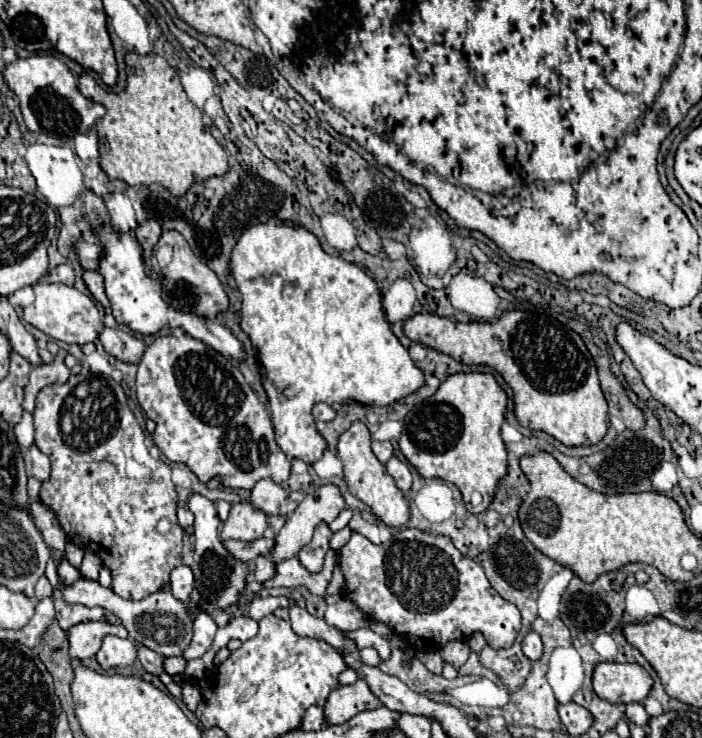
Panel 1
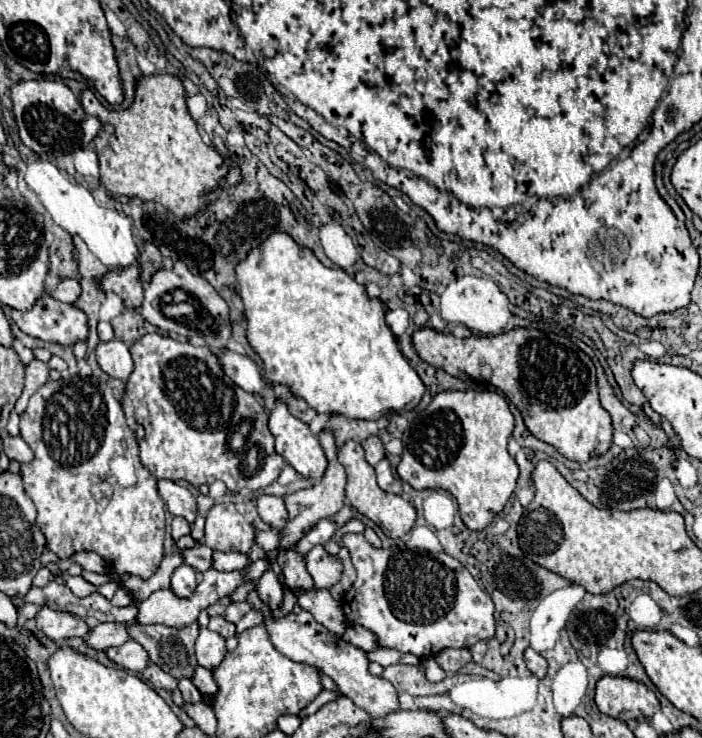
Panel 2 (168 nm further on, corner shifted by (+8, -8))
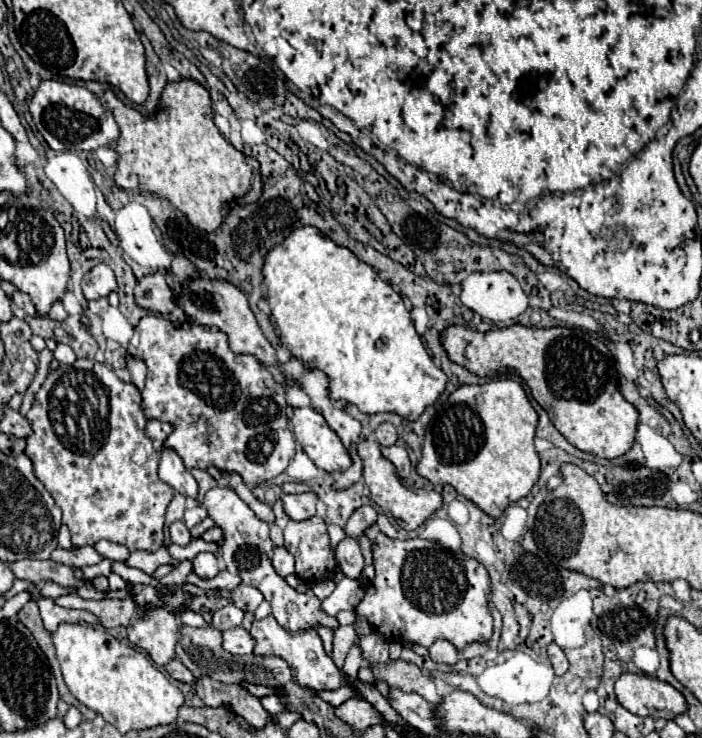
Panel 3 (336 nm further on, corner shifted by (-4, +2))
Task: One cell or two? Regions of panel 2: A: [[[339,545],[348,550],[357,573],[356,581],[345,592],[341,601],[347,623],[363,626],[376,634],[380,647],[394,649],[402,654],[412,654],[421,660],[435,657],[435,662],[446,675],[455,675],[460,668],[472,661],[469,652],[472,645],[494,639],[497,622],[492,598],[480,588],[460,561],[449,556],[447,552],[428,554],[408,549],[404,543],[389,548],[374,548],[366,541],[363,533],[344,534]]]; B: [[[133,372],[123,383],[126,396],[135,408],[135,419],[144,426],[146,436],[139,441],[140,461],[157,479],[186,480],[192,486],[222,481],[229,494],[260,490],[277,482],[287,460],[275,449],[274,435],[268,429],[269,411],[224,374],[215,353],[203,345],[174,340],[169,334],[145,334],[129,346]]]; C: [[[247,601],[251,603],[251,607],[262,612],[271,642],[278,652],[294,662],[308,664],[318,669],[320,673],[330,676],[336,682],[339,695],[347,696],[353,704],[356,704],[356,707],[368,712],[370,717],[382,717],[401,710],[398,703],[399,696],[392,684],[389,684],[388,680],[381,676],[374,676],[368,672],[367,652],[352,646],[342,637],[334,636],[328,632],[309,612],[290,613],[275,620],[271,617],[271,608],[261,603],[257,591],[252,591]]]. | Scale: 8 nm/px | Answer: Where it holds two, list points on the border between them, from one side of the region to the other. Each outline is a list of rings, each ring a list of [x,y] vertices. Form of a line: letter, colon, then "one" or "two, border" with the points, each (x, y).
A: two, border (468, 649), (465, 647), (446, 647), (435, 657)
B: one
C: one

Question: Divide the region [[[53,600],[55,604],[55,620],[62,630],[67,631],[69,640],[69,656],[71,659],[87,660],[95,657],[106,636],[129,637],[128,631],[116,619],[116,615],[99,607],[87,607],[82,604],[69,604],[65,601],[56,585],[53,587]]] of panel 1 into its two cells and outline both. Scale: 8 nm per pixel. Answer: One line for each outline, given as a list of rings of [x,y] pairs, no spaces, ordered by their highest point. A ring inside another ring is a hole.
[[[56,585],[53,587],[53,600],[55,604],[55,620],[64,631],[70,631],[75,624],[90,621],[105,620],[112,624],[117,623],[116,615],[99,607],[87,607],[82,604],[69,604],[65,601]]]
[[[105,620],[75,624],[68,633],[69,656],[71,659],[87,660],[95,657],[106,636],[129,637],[122,623],[109,623]]]

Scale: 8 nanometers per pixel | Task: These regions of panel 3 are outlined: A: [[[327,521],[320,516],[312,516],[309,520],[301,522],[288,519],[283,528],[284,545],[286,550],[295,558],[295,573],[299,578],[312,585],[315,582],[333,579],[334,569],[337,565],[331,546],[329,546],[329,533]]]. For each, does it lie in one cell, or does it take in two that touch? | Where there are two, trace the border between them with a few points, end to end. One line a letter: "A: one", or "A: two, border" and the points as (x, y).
A: one

